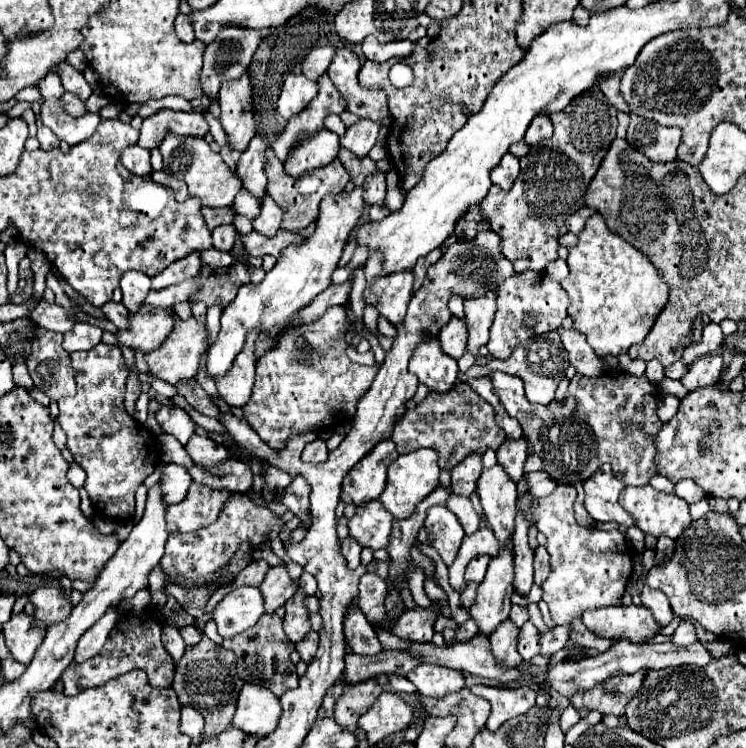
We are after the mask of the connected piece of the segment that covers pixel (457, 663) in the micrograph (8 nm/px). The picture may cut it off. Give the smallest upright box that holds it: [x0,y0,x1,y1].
[406,634,524,682]

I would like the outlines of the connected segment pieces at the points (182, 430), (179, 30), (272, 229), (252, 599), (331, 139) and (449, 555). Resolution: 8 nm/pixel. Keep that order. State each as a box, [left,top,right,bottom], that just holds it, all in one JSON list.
[[156,406,196,444],[174,14,194,42],[252,198,284,236],[212,586,264,638],[284,128,338,178],[424,506,462,566]]

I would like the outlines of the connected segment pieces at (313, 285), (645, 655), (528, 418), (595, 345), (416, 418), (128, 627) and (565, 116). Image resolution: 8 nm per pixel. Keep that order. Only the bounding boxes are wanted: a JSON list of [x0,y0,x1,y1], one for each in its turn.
[[206,190,364,378],[546,640,712,696],[490,372,662,486],[562,214,670,358],[392,382,506,470],[64,614,174,696],[480,90,616,272]]

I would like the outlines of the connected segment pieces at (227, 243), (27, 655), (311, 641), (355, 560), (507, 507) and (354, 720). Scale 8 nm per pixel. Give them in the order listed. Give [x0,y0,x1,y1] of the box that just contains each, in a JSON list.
[[212,226,236,252],[2,612,46,664],[296,630,320,664],[342,536,362,570],[476,464,518,544],[334,680,382,732]]

